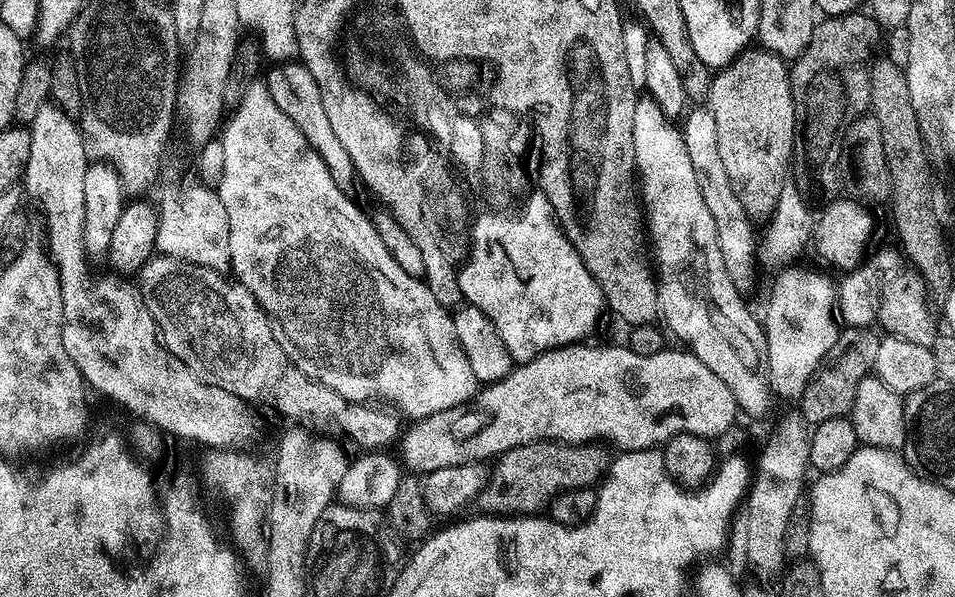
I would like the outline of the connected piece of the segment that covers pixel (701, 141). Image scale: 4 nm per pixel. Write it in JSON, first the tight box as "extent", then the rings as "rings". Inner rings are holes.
{"extent":[682,106,758,294],"rings":[[[707,106],[693,108],[696,109],[693,112],[691,109],[682,120],[686,154],[690,154],[690,163],[694,166],[694,178],[698,178],[702,198],[710,209],[710,218],[714,218],[718,246],[721,247],[726,271],[740,291],[748,294],[752,283],[756,280],[756,274],[758,275],[756,260],[758,236],[756,232],[752,233],[753,221],[746,214],[742,202],[738,202],[738,194],[734,194],[730,178],[726,178],[726,166],[722,166],[721,155],[718,154],[717,123],[714,122],[711,108]]]}

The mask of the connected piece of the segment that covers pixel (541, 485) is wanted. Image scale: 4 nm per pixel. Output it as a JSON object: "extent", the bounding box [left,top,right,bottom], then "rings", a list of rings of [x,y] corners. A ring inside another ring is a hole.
{"extent":[478,440,610,518],"rings":[[[538,440],[535,444],[512,448],[491,465],[487,483],[478,497],[479,511],[505,518],[543,513],[557,493],[599,485],[610,463],[607,450],[596,442],[562,444],[554,440]]]}

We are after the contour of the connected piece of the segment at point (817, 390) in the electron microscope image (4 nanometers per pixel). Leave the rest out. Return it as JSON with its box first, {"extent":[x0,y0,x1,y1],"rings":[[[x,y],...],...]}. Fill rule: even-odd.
{"extent":[798,330,880,426],"rings":[[[848,330],[843,333],[842,339],[839,341],[838,347],[825,359],[817,370],[815,376],[808,381],[802,393],[804,401],[798,405],[798,411],[809,425],[815,426],[826,422],[830,418],[838,418],[839,416],[847,417],[851,413],[854,406],[854,394],[858,382],[864,376],[869,375],[870,369],[876,363],[876,351],[880,345],[880,340],[877,337],[872,337],[871,331],[868,330]]]}

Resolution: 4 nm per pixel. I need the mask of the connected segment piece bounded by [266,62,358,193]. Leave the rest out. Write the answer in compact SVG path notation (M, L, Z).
M299 62L277 63L270 68L272 69L269 70L268 76L266 75L270 98L274 98L278 110L282 110L282 114L286 114L286 118L290 118L290 122L294 122L298 130L302 130L302 138L310 142L318 158L326 162L326 170L330 170L330 178L334 178L334 186L338 186L338 190L351 193L352 187L357 187L358 184L354 162L350 162L350 154L346 154L342 141L335 136L330 126L326 110L322 106L322 94L318 91L318 82L314 82L310 70L306 70L306 66Z

